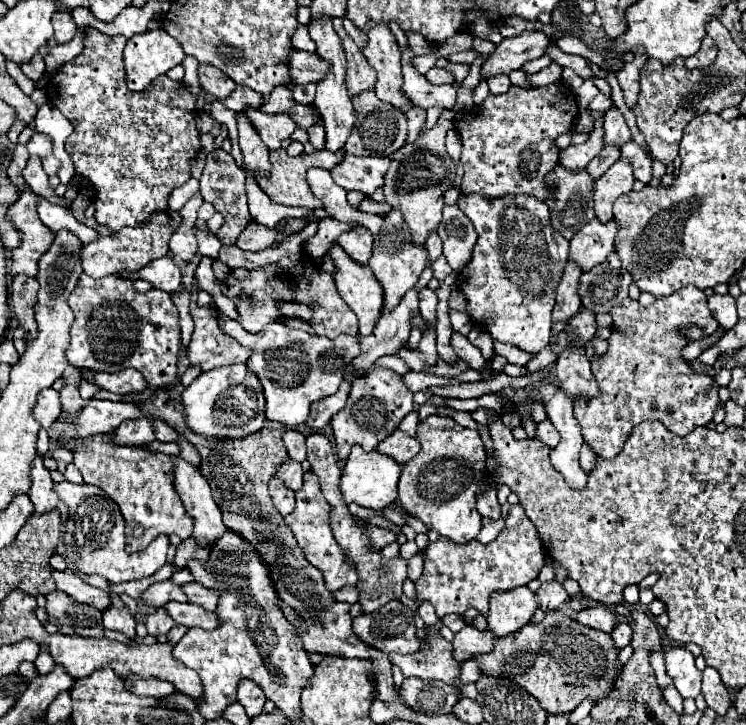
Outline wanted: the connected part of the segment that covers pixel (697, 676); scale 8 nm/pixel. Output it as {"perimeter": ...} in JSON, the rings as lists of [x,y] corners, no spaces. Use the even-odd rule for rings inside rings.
{"perimeter":[[[681,647],[667,649],[665,653],[667,675],[673,679],[675,689],[681,693],[683,699],[695,699],[701,693],[701,671],[697,671],[695,667],[695,657]]]}

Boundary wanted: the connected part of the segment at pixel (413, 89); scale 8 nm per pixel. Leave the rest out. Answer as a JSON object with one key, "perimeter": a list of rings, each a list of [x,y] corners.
{"perimeter":[[[405,47],[401,51],[401,65],[403,65],[403,93],[407,93],[407,99],[411,105],[419,109],[431,109],[431,107],[447,107],[451,109],[455,105],[455,89],[453,85],[433,85],[423,75],[417,73],[413,67],[413,51]]]}

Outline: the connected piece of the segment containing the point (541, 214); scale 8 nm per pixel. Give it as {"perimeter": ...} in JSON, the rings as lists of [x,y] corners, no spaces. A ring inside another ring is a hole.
{"perimeter":[[[461,195],[457,205],[479,233],[473,257],[459,277],[459,289],[467,297],[467,307],[469,313],[473,313],[475,325],[497,341],[511,343],[525,353],[539,353],[551,339],[555,289],[569,259],[569,241],[551,227],[547,205],[535,201],[535,197],[497,197],[495,201],[487,201],[487,197],[479,195]]]}

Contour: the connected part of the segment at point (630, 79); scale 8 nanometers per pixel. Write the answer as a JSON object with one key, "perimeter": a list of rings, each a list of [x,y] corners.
{"perimeter":[[[633,53],[633,61],[631,63],[625,63],[623,69],[617,71],[617,79],[619,79],[619,85],[625,93],[625,101],[629,107],[633,107],[637,103],[637,95],[639,95],[639,73],[645,65],[645,61],[649,59],[647,53]]]}

